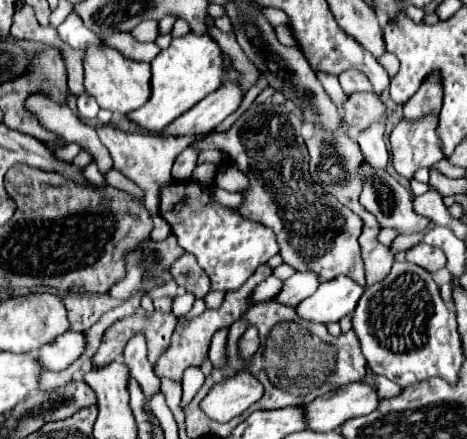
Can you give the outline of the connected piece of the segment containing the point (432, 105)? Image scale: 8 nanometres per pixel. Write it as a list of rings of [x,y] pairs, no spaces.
[[[432,72],[418,88],[414,96],[410,96],[404,104],[404,118],[418,118],[420,114],[440,112],[442,108],[442,76]]]

